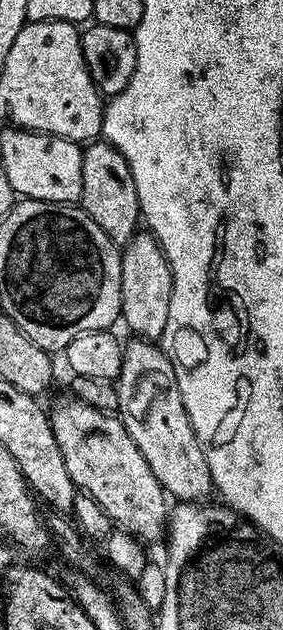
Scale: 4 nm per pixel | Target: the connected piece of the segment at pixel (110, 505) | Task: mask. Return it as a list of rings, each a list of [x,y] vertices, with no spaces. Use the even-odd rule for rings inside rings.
[[[68,399],[59,401],[48,417],[71,482],[80,491],[91,494],[120,531],[129,532],[149,546],[156,540],[164,541],[171,511],[170,505],[165,505],[167,493],[151,474],[147,458],[139,454],[139,446],[131,442],[131,434],[127,434],[116,415],[100,412],[86,400]]]

